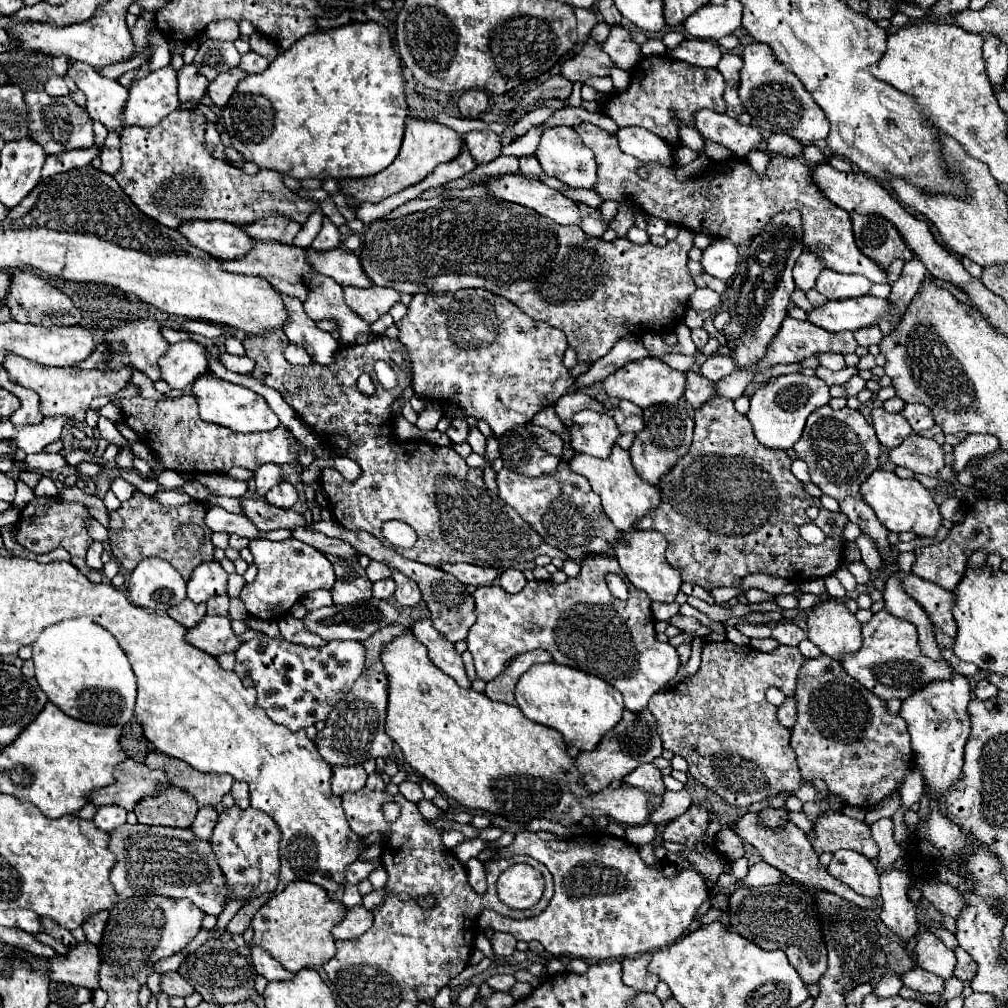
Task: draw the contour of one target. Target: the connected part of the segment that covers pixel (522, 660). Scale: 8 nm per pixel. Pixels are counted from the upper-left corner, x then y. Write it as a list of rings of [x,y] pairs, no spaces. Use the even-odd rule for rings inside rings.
[[[533,650],[533,652],[525,652],[525,654],[517,656],[517,660],[513,660],[499,678],[495,678],[487,684],[485,694],[495,702],[515,704],[513,690],[515,690],[519,676],[523,672],[527,672],[533,664],[539,664],[539,662],[551,662],[551,654],[547,650]]]

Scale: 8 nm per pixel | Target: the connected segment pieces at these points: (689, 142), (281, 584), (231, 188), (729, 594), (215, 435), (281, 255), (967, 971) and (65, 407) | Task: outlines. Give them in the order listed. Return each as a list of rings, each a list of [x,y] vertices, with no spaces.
[[[677,118],[677,128],[679,128],[681,144],[685,144],[685,146],[689,146],[693,150],[699,150],[699,154],[703,154],[703,138],[699,136],[699,132],[693,126],[683,124],[679,118]]]
[[[287,538],[281,542],[251,540],[249,550],[255,556],[255,566],[259,568],[259,574],[255,582],[243,586],[239,598],[243,600],[245,610],[255,618],[279,620],[283,618],[283,614],[289,614],[291,606],[301,602],[301,598],[307,592],[313,592],[317,588],[329,590],[335,582],[335,572],[331,562],[313,546],[299,542],[295,538]]]
[[[175,110],[157,126],[123,130],[123,166],[113,178],[149,218],[167,228],[177,228],[185,220],[225,220],[243,226],[273,214],[305,224],[309,214],[319,208],[317,202],[293,194],[275,170],[249,176],[241,168],[213,158],[203,138],[205,124],[207,118],[199,110]]]
[[[715,588],[715,590],[711,590],[711,594],[713,594],[715,602],[727,604],[733,596],[737,596],[737,590],[735,588]]]
[[[141,396],[121,400],[123,420],[139,434],[151,450],[161,454],[163,466],[183,474],[203,474],[203,472],[227,472],[233,466],[255,470],[261,464],[287,464],[297,460],[303,446],[287,438],[287,428],[279,426],[271,432],[259,434],[239,434],[225,426],[203,422],[197,414],[197,400],[191,396],[179,396],[169,400],[145,400]]]
[[[253,240],[253,248],[243,258],[237,258],[237,260],[231,260],[231,262],[225,260],[225,262],[221,262],[221,268],[227,270],[227,272],[259,276],[259,278],[267,280],[277,292],[287,294],[287,296],[295,296],[303,302],[305,302],[307,290],[305,290],[305,282],[301,282],[301,278],[307,272],[315,272],[311,266],[307,266],[303,248],[295,248],[295,246],[279,244],[279,242],[263,242],[263,240]]]
[[[961,948],[955,950],[955,956],[957,956],[957,964],[955,964],[953,976],[957,976],[963,982],[971,982],[975,972],[977,972],[977,962],[967,952],[963,952]]]
[[[7,354],[3,368],[9,372],[11,380],[35,390],[41,396],[41,414],[43,416],[69,416],[69,420],[73,422],[83,422],[85,420],[85,412],[89,410],[89,404],[93,398],[97,396],[115,396],[119,390],[125,388],[125,384],[131,378],[131,368],[125,366],[117,372],[101,372],[101,370],[81,370],[77,366],[71,366],[67,370],[55,370],[51,366],[43,366],[37,362],[29,362],[21,356],[15,354]]]

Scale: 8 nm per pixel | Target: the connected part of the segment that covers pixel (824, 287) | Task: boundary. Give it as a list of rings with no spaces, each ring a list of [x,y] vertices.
[[[823,270],[817,278],[817,292],[829,300],[845,300],[865,296],[871,290],[871,282],[865,276],[839,274],[833,270]]]

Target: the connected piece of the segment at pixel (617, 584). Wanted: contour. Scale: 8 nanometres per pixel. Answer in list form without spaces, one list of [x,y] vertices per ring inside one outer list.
[[[610,573],[610,574],[607,574],[605,579],[613,596],[621,600],[627,599],[628,588],[620,576]]]

